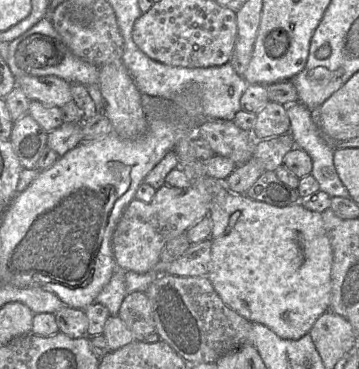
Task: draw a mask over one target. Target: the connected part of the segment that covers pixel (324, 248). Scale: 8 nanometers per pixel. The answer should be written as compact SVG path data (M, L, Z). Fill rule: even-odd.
M191 136L180 139L172 149L179 166L191 183L203 183L210 195L208 216L212 221L211 260L208 279L224 304L251 323L270 328L283 339L298 340L308 334L316 320L330 310L333 252L320 212L307 209L301 202L278 207L231 193L224 181L202 173L202 162L192 155Z

